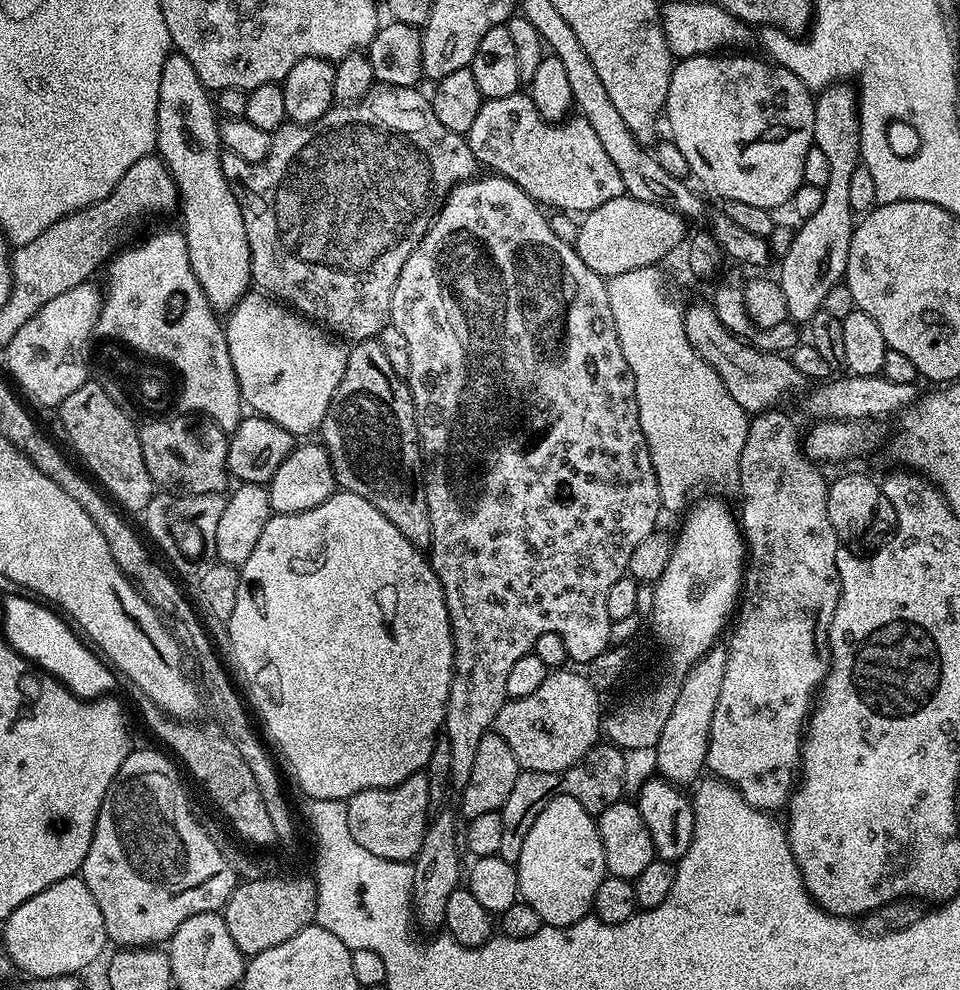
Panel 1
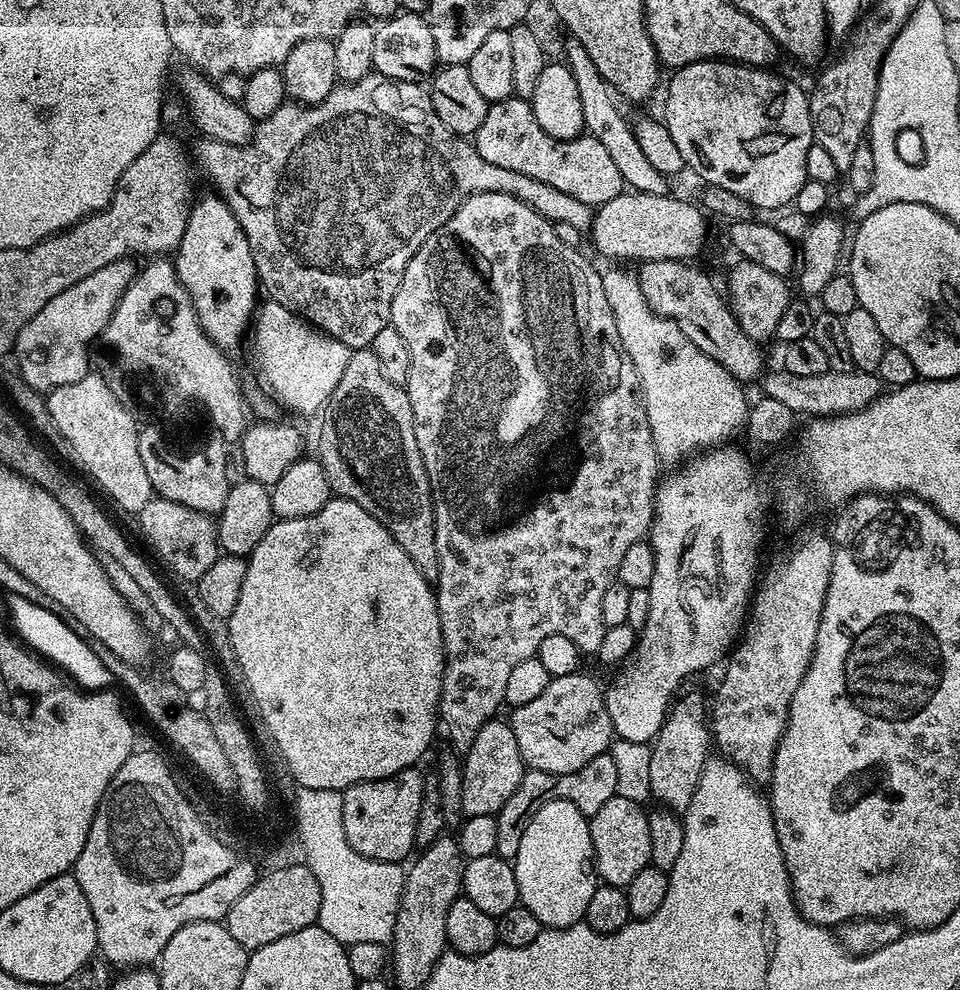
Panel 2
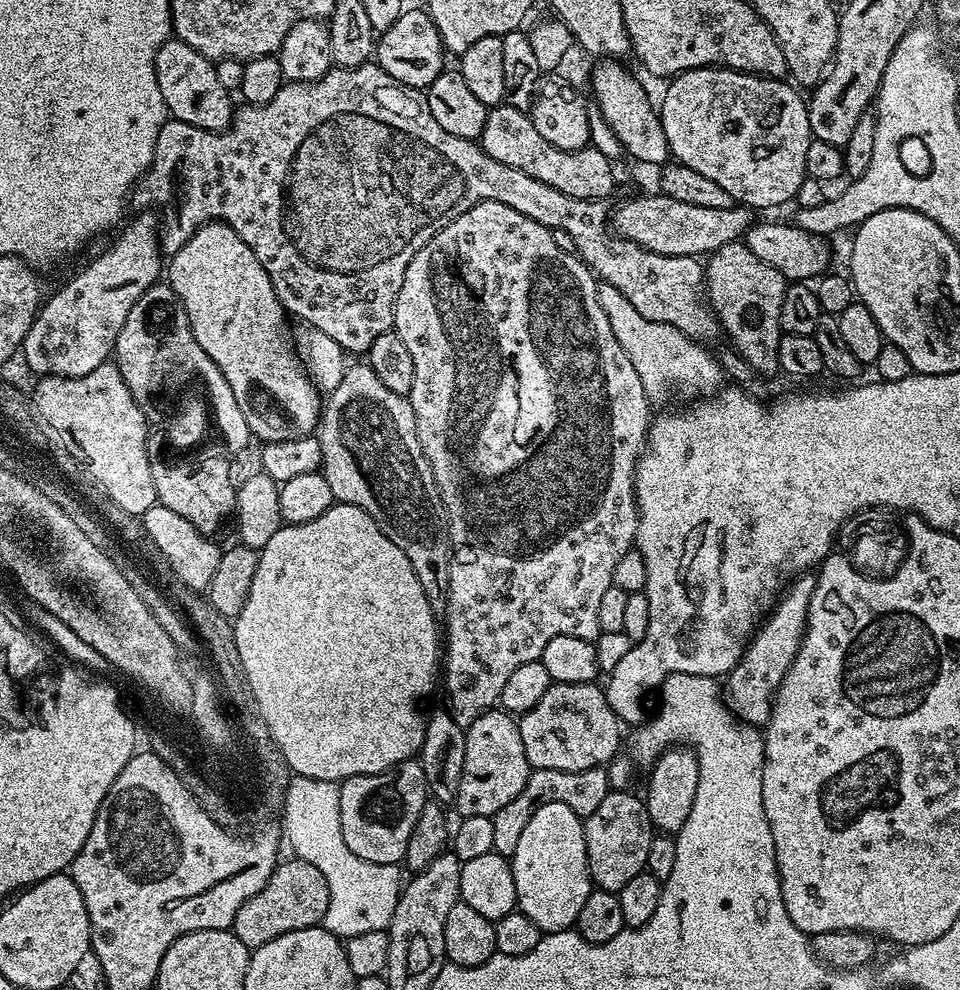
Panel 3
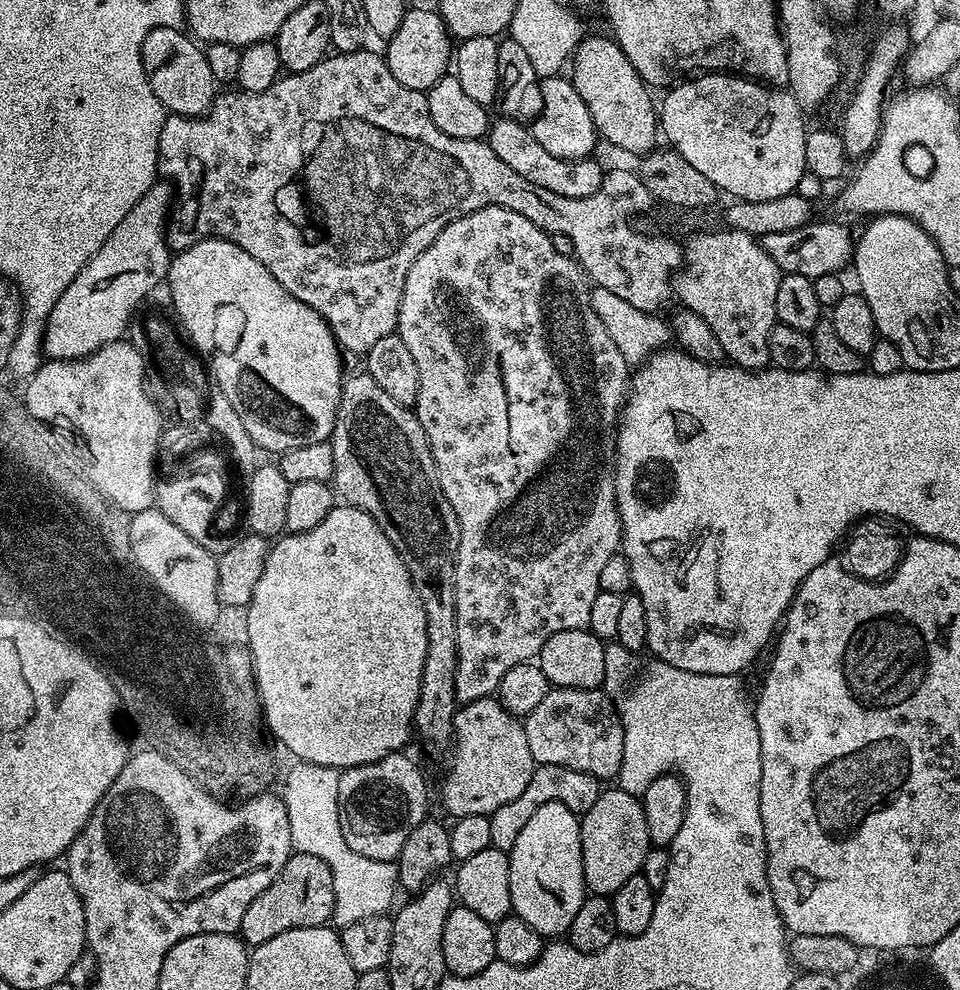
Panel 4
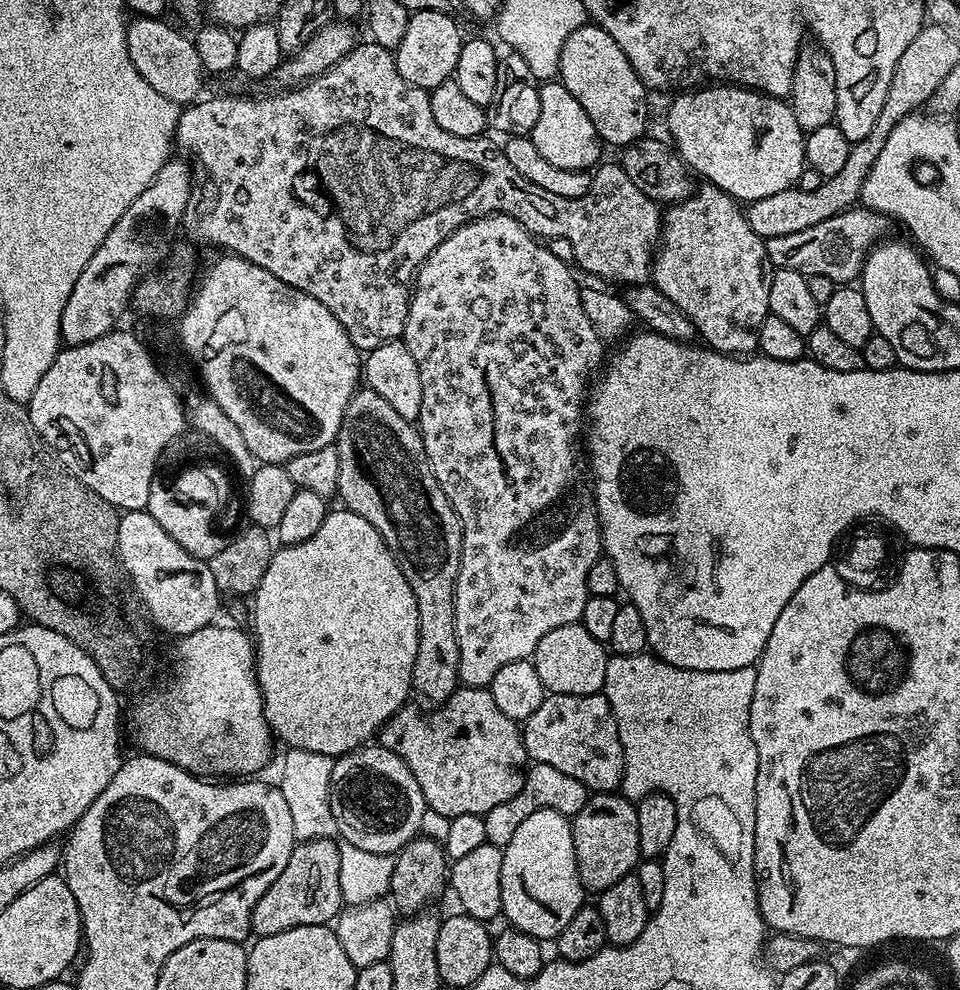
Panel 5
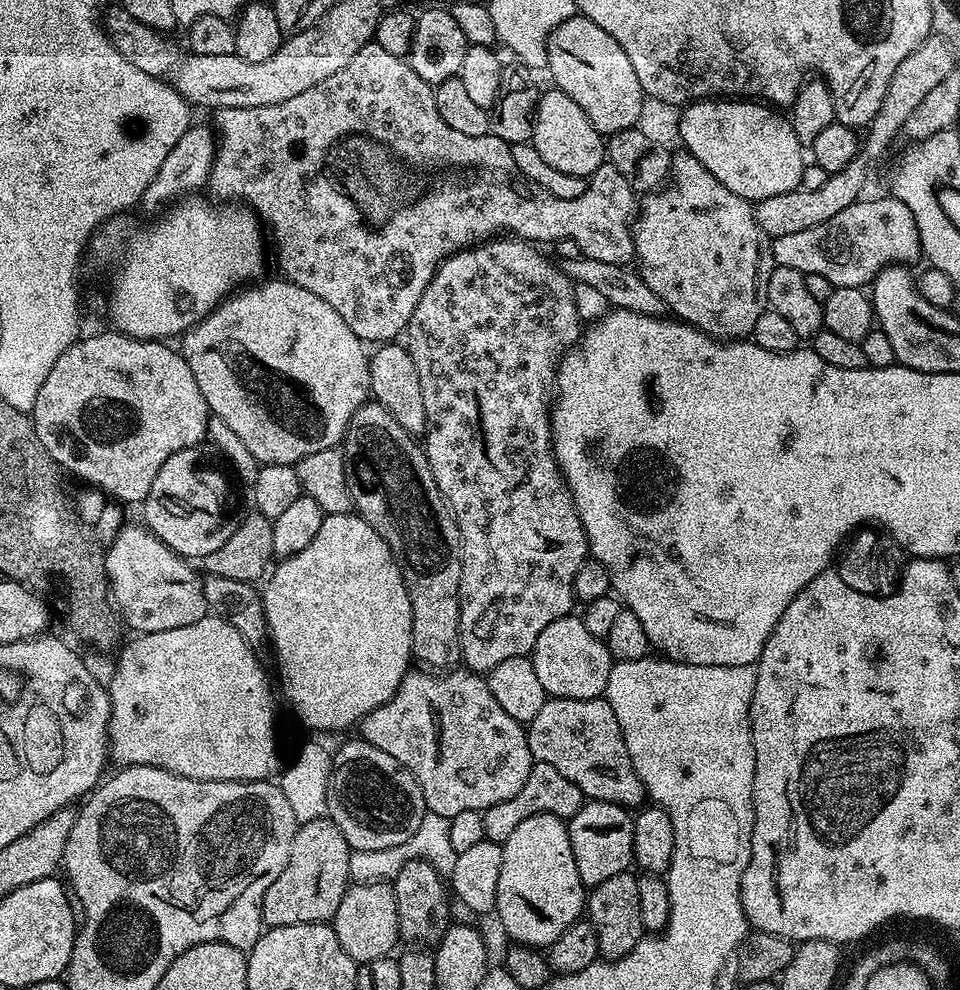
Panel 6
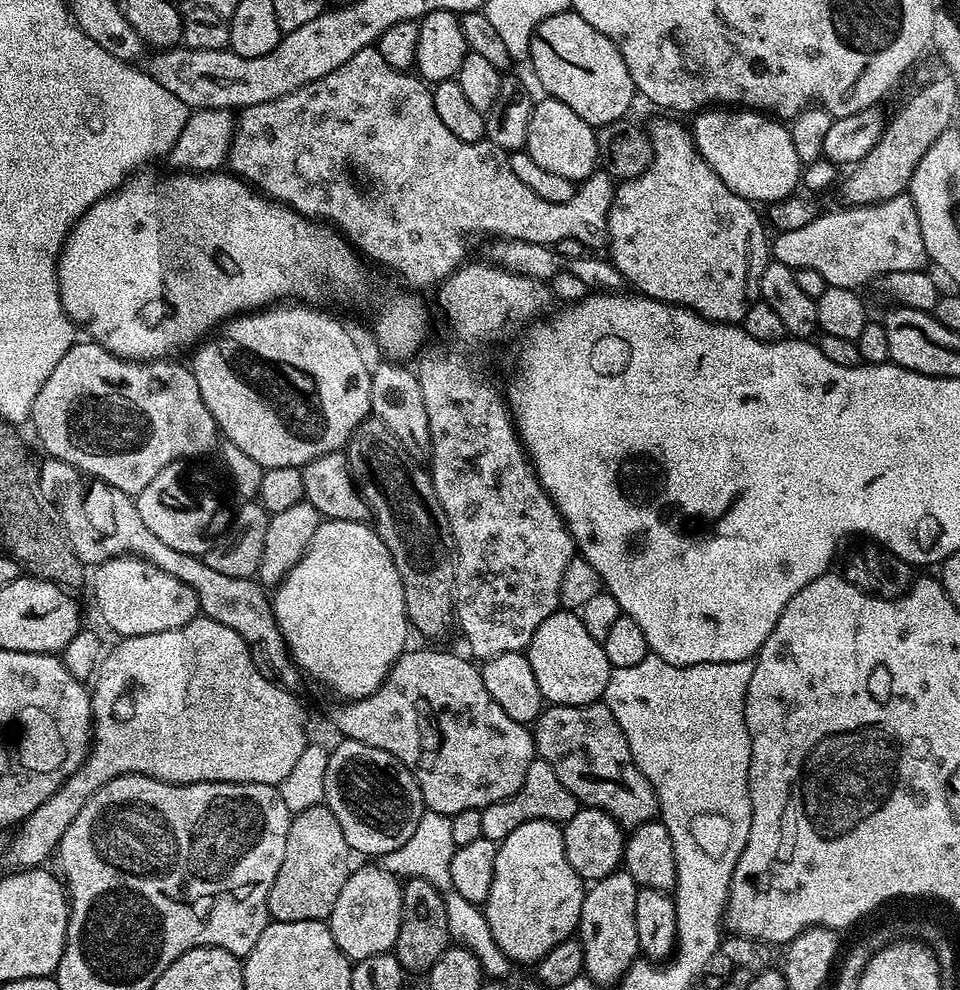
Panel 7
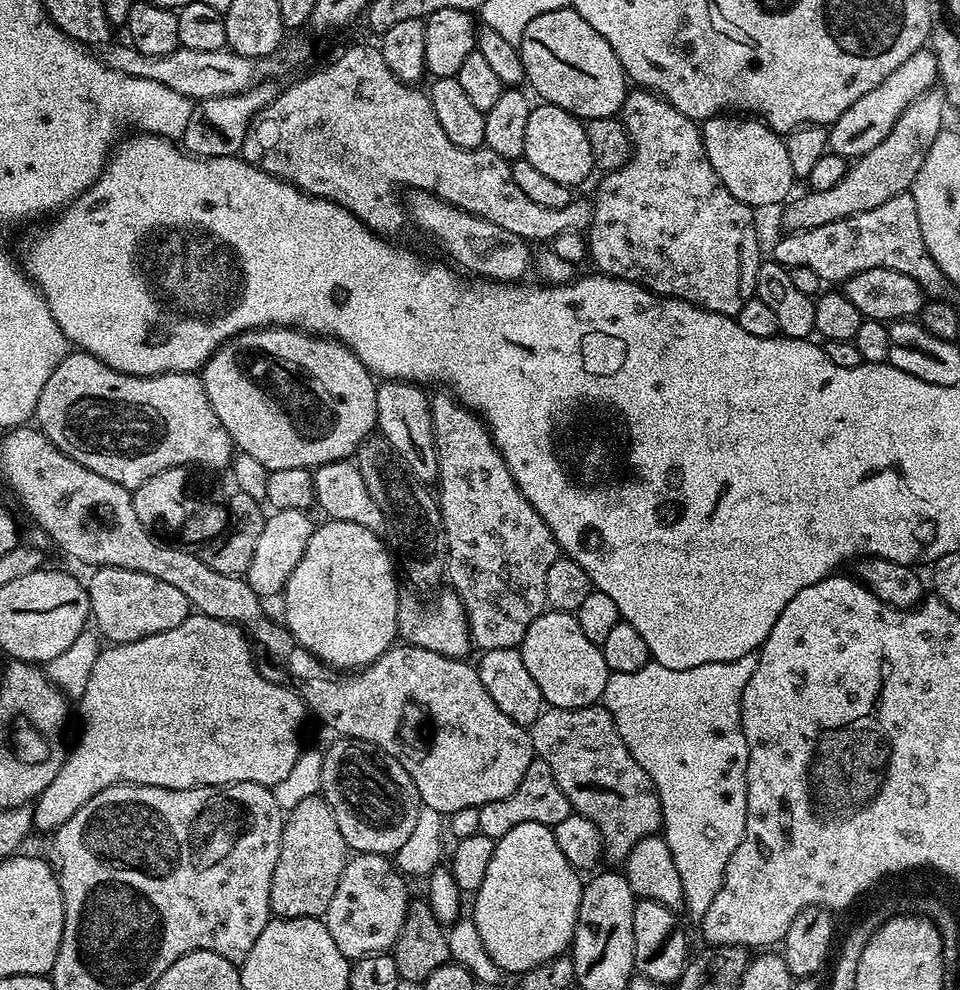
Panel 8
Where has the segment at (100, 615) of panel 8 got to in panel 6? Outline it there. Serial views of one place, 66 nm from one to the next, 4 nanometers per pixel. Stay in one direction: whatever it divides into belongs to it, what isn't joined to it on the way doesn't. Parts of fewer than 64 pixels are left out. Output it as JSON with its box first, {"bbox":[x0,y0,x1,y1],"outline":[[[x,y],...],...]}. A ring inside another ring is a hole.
{"bbox":[103,527,209,633],"outline":[[[121,527],[120,531],[107,545],[108,552],[103,553],[104,573],[108,576],[108,590],[111,603],[121,621],[133,628],[133,633],[161,632],[162,630],[178,630],[178,626],[190,626],[190,622],[198,622],[209,615],[204,581],[201,573],[195,572],[193,565],[185,557],[170,550],[147,527]]]}

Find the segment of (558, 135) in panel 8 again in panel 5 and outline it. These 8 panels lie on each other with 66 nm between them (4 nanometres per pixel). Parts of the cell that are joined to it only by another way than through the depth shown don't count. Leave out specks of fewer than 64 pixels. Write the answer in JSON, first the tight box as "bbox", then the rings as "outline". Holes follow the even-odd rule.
{"bbox":[530,82,602,172],"outline":[[[544,82],[540,84],[540,101],[542,111],[538,113],[538,122],[534,122],[534,130],[530,134],[534,146],[538,146],[538,154],[558,166],[558,170],[588,172],[595,169],[602,160],[602,141],[598,130],[594,130],[594,122],[590,122],[590,114],[582,110],[578,98],[574,98],[564,84]]]}

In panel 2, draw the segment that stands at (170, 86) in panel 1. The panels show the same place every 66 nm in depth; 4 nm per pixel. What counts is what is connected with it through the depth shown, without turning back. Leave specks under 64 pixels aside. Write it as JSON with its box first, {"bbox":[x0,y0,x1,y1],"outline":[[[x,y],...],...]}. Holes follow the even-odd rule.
{"bbox":[174,194,258,350],"outline":[[[209,194],[195,201],[188,215],[188,221],[186,222],[186,230],[182,234],[179,246],[176,247],[174,253],[174,263],[176,266],[176,276],[182,282],[182,286],[190,294],[190,298],[194,302],[194,310],[198,314],[198,322],[202,326],[202,330],[209,336],[213,342],[222,349],[233,350],[240,344],[240,339],[245,339],[246,333],[249,331],[250,325],[254,320],[254,313],[258,308],[258,299],[256,300],[256,292],[258,293],[258,277],[256,275],[256,267],[254,266],[254,254],[250,250],[250,242],[246,242],[246,234],[242,230],[242,226],[238,226],[238,218],[234,218],[234,214],[230,210],[230,206],[225,200],[215,194]]]}

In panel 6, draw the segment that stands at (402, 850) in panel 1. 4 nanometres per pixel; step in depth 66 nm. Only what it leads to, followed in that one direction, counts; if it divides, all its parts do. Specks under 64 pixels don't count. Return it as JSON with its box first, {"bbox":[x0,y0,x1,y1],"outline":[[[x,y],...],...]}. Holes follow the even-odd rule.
{"bbox":[327,738,425,850],"outline":[[[355,738],[335,749],[328,775],[327,815],[342,830],[349,849],[386,850],[406,842],[424,823],[425,806],[418,782],[390,754]]]}

